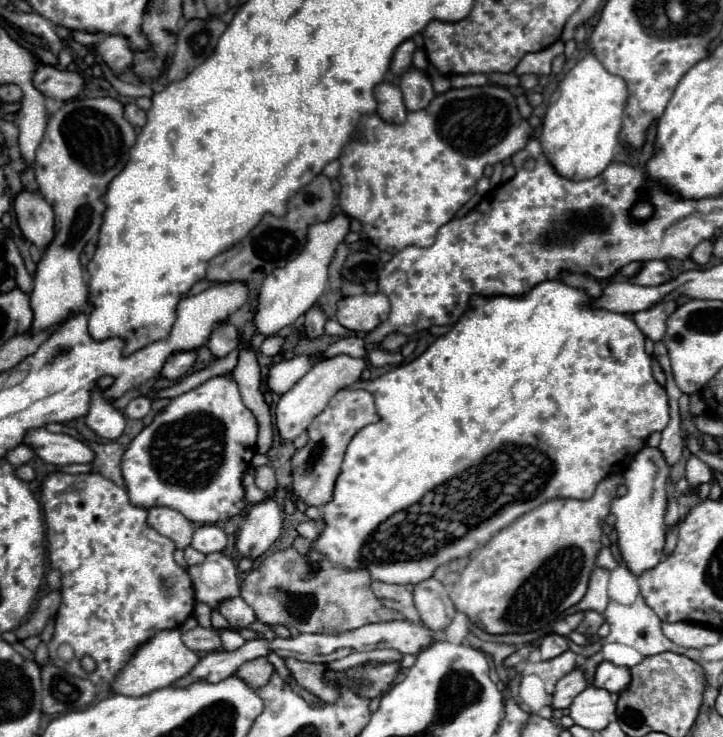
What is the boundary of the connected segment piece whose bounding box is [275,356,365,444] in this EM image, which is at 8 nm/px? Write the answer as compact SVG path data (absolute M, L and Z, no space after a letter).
M337 356L337 358L321 360L319 364L315 364L311 368L311 372L307 372L287 394L281 396L281 400L275 408L275 422L277 422L281 442L283 444L293 442L301 432L305 432L309 428L309 424L313 422L313 418L319 412L323 412L323 408L329 404L331 396L335 396L335 392L351 386L353 382L357 382L363 370L365 370L365 360L351 358L351 356Z

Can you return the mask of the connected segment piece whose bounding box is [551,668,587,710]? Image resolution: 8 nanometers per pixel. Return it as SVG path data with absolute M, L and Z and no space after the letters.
M573 668L567 676L563 676L557 686L555 686L555 692L553 692L553 708L569 708L571 706L571 700L583 692L583 688L587 686L587 678L585 678L585 672L581 668Z

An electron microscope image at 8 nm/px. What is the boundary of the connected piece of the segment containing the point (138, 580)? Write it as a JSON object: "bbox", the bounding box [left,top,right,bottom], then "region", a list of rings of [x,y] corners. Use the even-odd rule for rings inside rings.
{"bbox":[41,474,195,686],"region":[[[49,474],[41,486],[41,502],[47,522],[47,540],[49,540],[49,560],[51,568],[61,570],[63,578],[63,604],[59,606],[55,620],[55,634],[49,646],[49,658],[63,668],[65,672],[87,678],[97,686],[109,686],[129,662],[133,652],[155,636],[161,630],[181,626],[195,608],[195,592],[191,578],[185,568],[173,560],[175,544],[159,536],[153,528],[147,526],[147,510],[133,506],[125,488],[115,486],[111,480],[101,474]],[[163,578],[175,578],[171,588],[163,586]],[[69,644],[75,650],[71,662],[65,662],[57,656],[57,648]],[[91,656],[97,662],[95,672],[85,672],[81,668],[81,658]]]}

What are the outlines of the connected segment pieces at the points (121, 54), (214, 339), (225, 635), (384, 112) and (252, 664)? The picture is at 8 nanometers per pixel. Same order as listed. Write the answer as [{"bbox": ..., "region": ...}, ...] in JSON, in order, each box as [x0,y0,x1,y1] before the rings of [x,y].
[{"bbox":[97,36,135,76],"region":[[[105,36],[97,46],[103,62],[113,70],[113,74],[121,76],[127,68],[135,64],[135,52],[131,52],[127,40],[123,36]]]},{"bbox":[207,322,239,358],"region":[[[221,322],[213,328],[207,346],[209,346],[209,350],[215,358],[223,358],[223,356],[227,356],[229,352],[233,352],[237,348],[237,342],[239,342],[237,328],[229,322]]]},{"bbox":[221,630,245,650],"region":[[[225,630],[221,632],[221,640],[223,640],[223,648],[225,650],[235,650],[235,648],[241,648],[245,644],[245,638],[241,638],[237,632],[233,630]]]},{"bbox":[375,84,407,124],"region":[[[379,84],[375,88],[375,98],[377,98],[377,112],[383,120],[387,120],[387,124],[401,124],[407,116],[405,104],[403,104],[403,96],[401,90],[393,84]]]},{"bbox":[235,658,273,688],"region":[[[267,658],[249,660],[247,664],[243,664],[243,668],[239,668],[239,672],[235,672],[235,676],[239,676],[251,688],[265,686],[271,674],[273,674],[273,666],[267,662]]]}]

